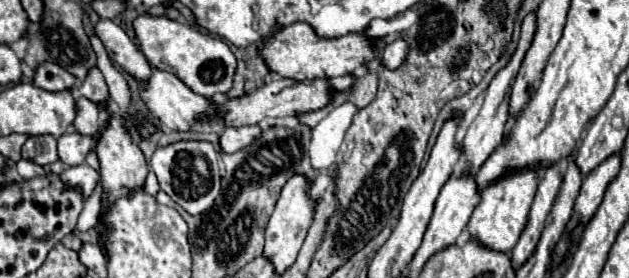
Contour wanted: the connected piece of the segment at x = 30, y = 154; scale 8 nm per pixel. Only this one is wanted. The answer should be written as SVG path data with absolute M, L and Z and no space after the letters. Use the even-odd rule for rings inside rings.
M37 135L29 137L21 149L21 157L29 159L41 167L47 167L59 159L57 141L53 135Z

